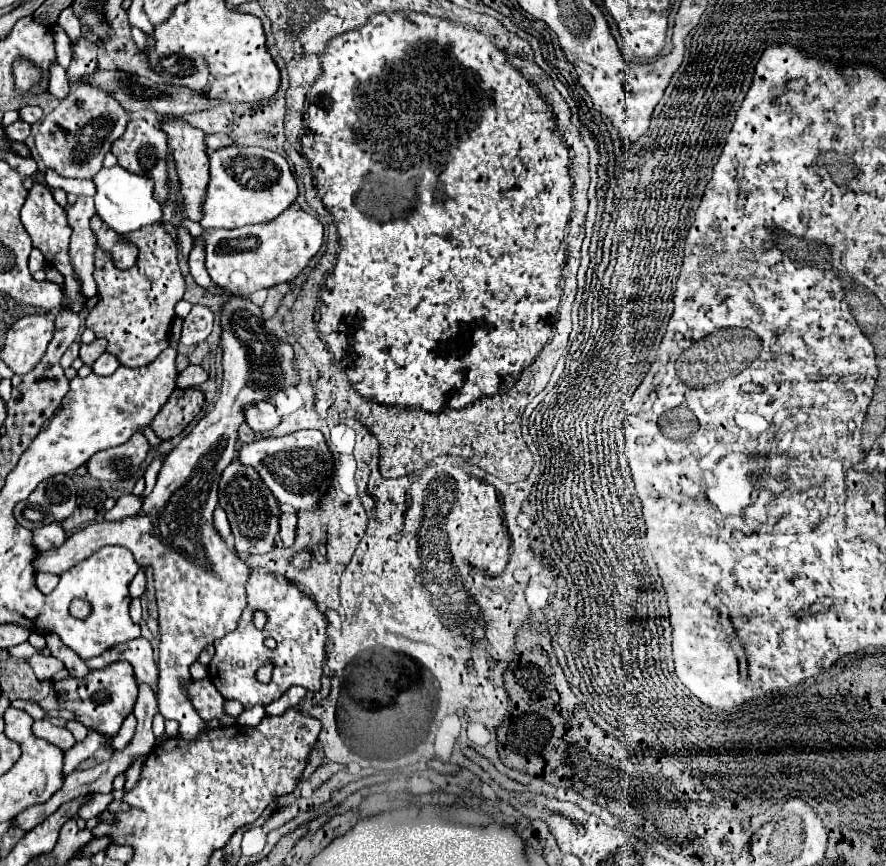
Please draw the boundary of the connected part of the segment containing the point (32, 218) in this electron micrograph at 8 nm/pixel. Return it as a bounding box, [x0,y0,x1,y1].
[21,178,85,312]

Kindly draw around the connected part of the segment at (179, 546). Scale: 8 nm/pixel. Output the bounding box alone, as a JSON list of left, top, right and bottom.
[33,290,299,740]

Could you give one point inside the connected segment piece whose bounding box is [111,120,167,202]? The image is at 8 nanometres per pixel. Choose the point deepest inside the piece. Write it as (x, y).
(142, 149)

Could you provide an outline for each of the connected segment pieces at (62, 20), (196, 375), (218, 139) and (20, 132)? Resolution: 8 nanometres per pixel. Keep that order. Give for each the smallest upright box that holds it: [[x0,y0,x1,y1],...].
[[57,8,81,42],[177,366,207,388],[205,134,233,150],[5,120,31,142]]

